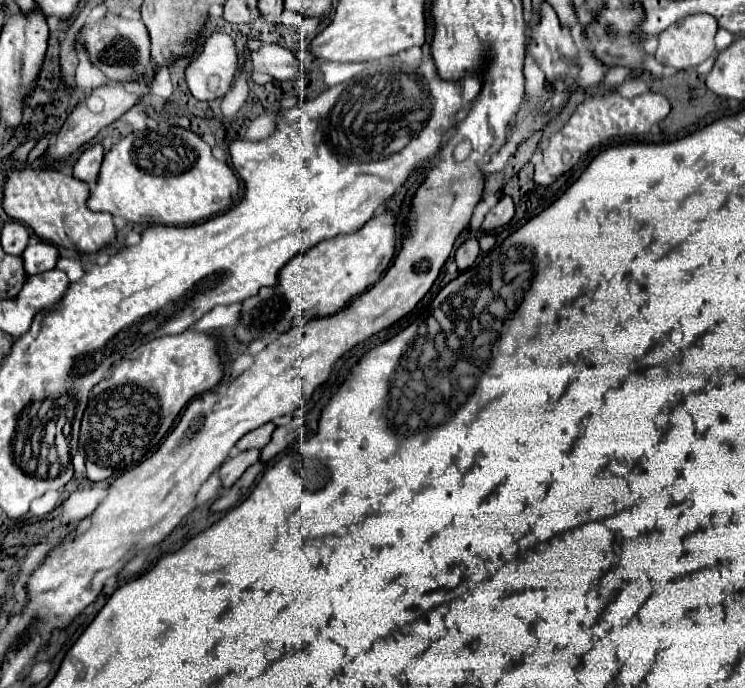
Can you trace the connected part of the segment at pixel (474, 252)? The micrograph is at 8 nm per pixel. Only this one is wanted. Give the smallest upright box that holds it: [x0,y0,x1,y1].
[455,238,479,272]

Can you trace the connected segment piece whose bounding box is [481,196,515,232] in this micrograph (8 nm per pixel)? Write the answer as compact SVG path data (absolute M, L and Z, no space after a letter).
M503 196L503 198L497 202L497 206L493 206L493 208L487 212L487 216L485 216L483 224L481 224L481 230L483 230L483 232L491 232L491 230L495 230L495 228L499 228L499 226L505 226L505 224L513 218L513 214L515 214L513 198L511 198L511 196Z

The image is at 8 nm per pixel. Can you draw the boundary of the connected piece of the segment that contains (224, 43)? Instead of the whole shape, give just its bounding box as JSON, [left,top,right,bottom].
[185,30,239,100]

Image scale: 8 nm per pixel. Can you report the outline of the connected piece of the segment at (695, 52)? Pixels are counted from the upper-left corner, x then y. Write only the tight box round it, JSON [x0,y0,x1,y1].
[655,14,717,70]

